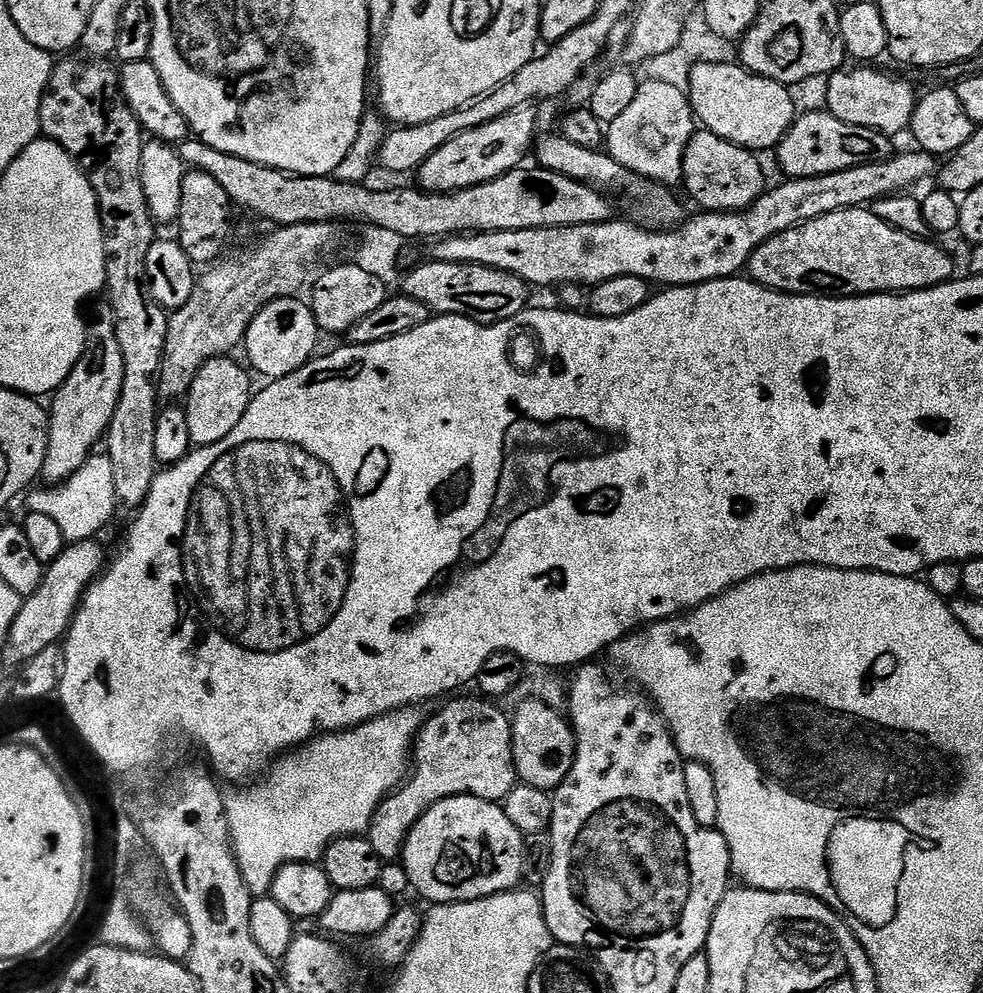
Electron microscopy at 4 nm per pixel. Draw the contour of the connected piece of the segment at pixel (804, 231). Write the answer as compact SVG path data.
M867 207L834 210L834 214L822 214L822 218L814 218L810 222L800 224L796 228L786 230L774 238L762 242L762 246L758 246L758 250L754 250L754 254L748 259L746 272L751 279L761 284L763 288L773 288L776 292L786 292L789 296L814 296L817 293L834 296L873 296L879 292L891 292L893 294L917 292L923 288L933 288L939 284L944 284L946 281L953 279L954 276L951 258L938 245L931 244L930 241L931 239L923 236L911 236L886 222L882 222L882 218L875 216Z

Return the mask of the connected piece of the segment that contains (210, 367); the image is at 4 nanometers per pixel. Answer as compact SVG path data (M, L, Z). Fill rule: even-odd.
M228 356L211 359L204 364L191 384L191 390L184 404L193 445L197 447L213 445L234 430L248 409L252 397L249 377L251 378L249 371L246 368L244 370Z

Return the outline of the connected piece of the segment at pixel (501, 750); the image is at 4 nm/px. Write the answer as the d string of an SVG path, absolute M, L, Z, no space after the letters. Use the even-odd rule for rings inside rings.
M473 696L450 701L445 708L438 709L429 721L427 719L421 723L414 745L414 767L404 783L380 803L378 810L374 810L374 818L366 833L370 846L374 846L374 854L378 854L380 860L396 862L403 857L404 843L410 830L414 830L418 818L422 818L422 814L426 814L430 806L451 796L473 796L502 802L510 794L510 790L516 788L518 777L512 753L512 721L509 713L495 708L491 699Z

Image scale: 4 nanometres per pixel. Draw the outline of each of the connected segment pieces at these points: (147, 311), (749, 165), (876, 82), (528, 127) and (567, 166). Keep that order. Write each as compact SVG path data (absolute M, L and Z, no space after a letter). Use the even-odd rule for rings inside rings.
M72 58L61 59L64 61L62 61L61 64L59 61L52 69L52 77L48 83L48 90L45 92L42 102L40 103L40 130L47 139L58 141L71 156L76 157L80 169L86 174L90 186L94 190L96 201L100 207L100 221L104 227L104 251L108 253L108 257L106 258L106 278L104 279L106 296L112 299L112 312L116 315L116 317L114 317L114 323L116 326L116 333L118 334L118 346L122 346L122 362L124 363L122 394L118 398L118 406L114 410L114 418L110 422L110 426L106 433L106 445L108 444L106 455L111 465L114 466L114 487L115 493L117 494L117 509L119 509L121 513L129 512L129 514L135 514L139 512L140 508L146 502L146 498L150 494L150 486L156 480L156 473L158 471L158 463L155 458L154 450L154 430L158 413L158 388L156 383L160 375L160 367L162 366L162 354L166 346L169 318L169 313L161 308L159 302L150 294L150 286L146 278L146 254L150 254L150 246L158 239L158 232L156 232L158 228L152 219L150 210L146 206L146 194L142 190L142 150L146 143L146 136L140 127L138 118L134 118L130 106L120 94L120 78L115 67L112 69L111 66L108 65L108 62L89 62L84 58L79 58L80 60L68 59Z
M697 130L686 146L683 187L688 187L689 194L701 204L701 209L710 212L742 212L766 191L760 159L757 153L718 138L718 134Z
M851 66L843 70L832 73L827 77L826 84L828 89L825 90L824 96L828 99L826 104L827 111L831 112L834 118L842 122L850 122L850 126L866 126L870 130L883 132L885 136L893 138L899 137L900 131L907 129L912 122L912 115L916 109L918 92L915 92L908 84L903 84L900 80L895 80L892 76L887 76L884 72L879 72L876 66Z
M531 107L515 108L494 122L486 122L486 126L450 138L446 146L434 150L434 154L422 162L418 170L419 187L425 192L457 192L496 180L502 174L521 167L525 163L524 155L527 152L529 155L538 136L536 116L532 111Z
M541 135L534 144L535 163L541 168L548 168L554 174L562 174L571 180L577 180L583 184L589 184L592 188L609 190L608 188L624 188L624 192L630 199L636 200L637 221L651 226L657 230L667 230L677 227L685 219L686 213L680 205L680 200L675 196L671 187L657 184L655 180L646 180L644 177L626 170L626 166L608 155L607 151L600 148L587 148L570 142L564 135Z

